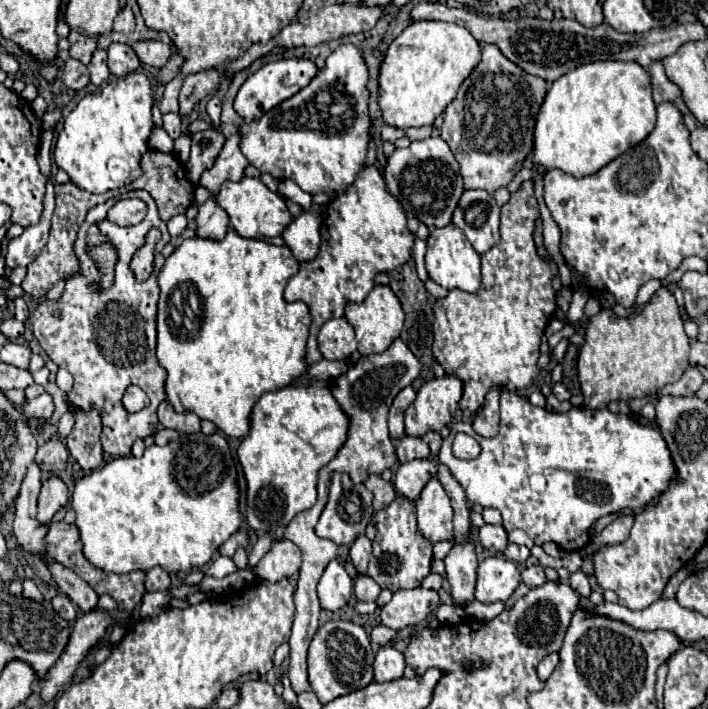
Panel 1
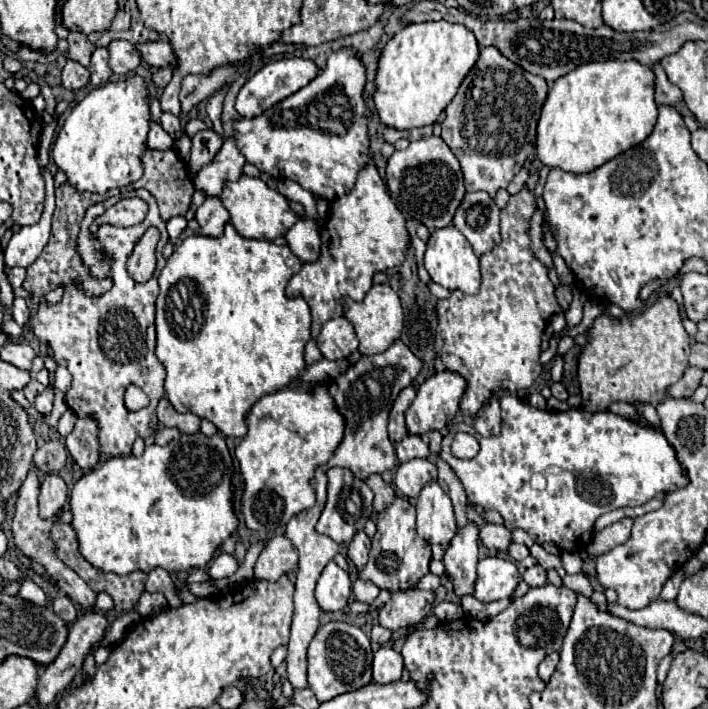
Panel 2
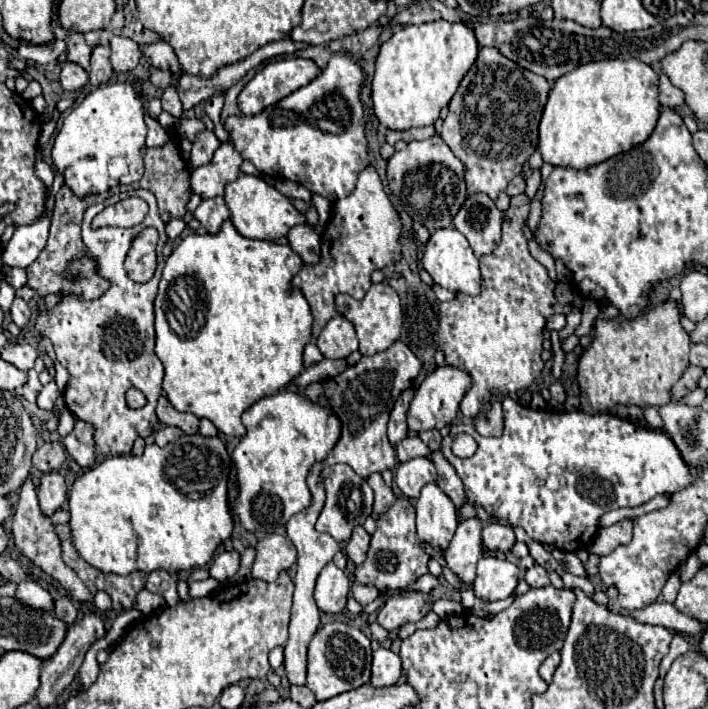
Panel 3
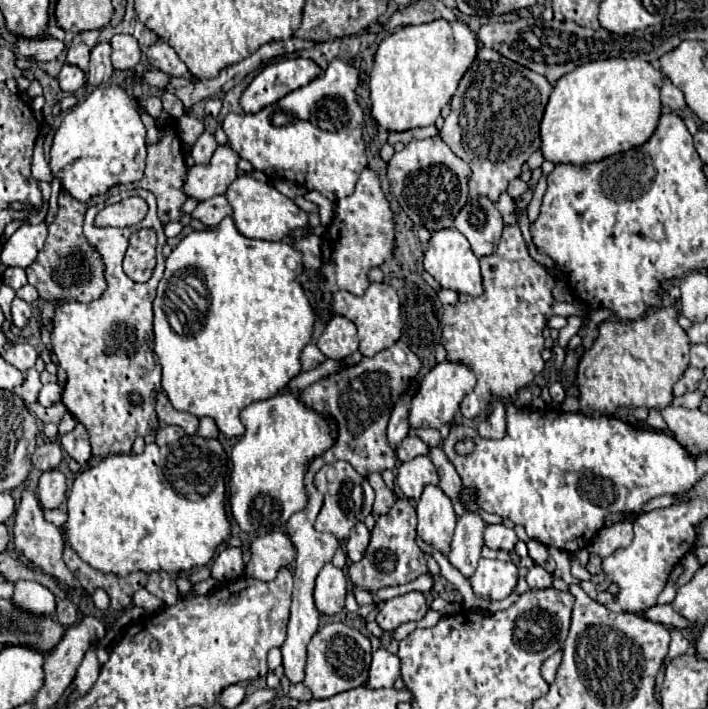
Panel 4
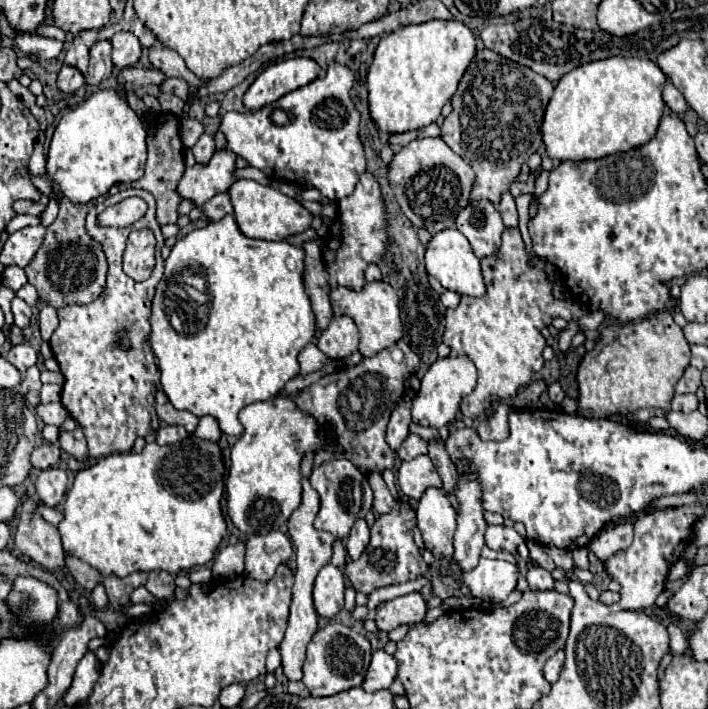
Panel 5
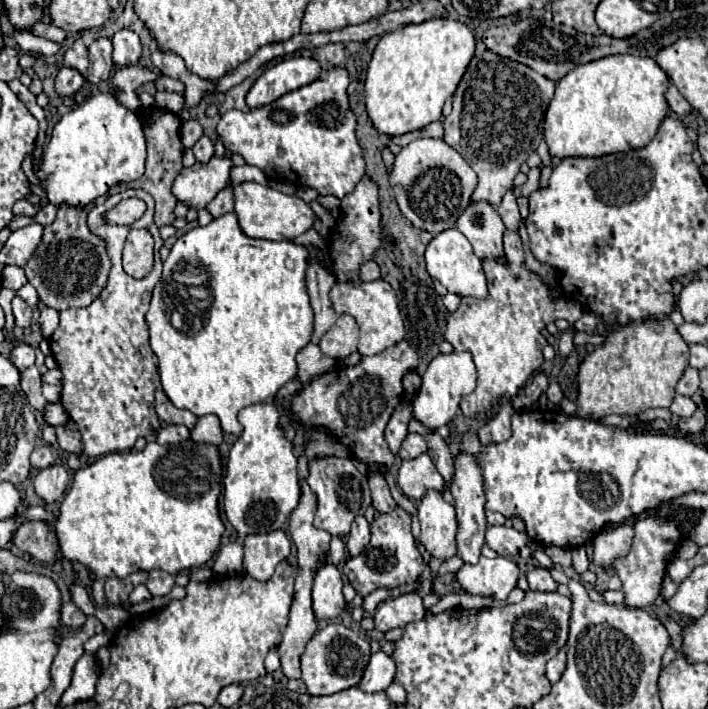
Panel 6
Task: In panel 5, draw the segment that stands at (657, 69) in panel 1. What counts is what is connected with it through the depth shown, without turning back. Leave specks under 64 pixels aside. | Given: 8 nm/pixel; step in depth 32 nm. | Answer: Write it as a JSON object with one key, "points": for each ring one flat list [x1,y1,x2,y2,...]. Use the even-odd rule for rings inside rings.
{"points":[[668,82,666,88,664,88,664,102,676,114,682,114,682,112,688,110,688,102,684,100,684,96,680,94,680,90,672,82]]}

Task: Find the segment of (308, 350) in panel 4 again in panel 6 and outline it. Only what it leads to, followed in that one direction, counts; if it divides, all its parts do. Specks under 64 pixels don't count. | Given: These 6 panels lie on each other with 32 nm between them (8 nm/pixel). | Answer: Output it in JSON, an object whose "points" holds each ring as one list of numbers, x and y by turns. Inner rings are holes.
{"points":[[309,343,296,355,298,372,296,378,300,384,308,384,316,376,332,370,336,366,336,360,325,355,318,345]]}

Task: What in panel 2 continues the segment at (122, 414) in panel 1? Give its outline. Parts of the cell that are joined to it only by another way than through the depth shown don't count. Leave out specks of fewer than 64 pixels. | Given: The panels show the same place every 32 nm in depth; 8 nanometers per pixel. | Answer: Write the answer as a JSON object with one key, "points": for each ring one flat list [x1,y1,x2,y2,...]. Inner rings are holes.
{"points":[[130,190,126,196,138,196,146,200,150,206,144,222,132,228,118,228,118,226,100,226,96,234,90,232,90,224,96,216,104,214,108,206,116,202,116,198,108,198,98,202,86,210,80,230,80,244,78,252,90,266,92,276,96,278,112,278,112,288,96,298,84,296,82,290,68,286,62,300,54,306,46,306,40,302,36,316,32,318,34,334,40,342,48,342,54,350,54,360,60,366,66,366,72,374,72,386,66,392,68,408,80,418,94,418,98,424,98,442,100,454,106,456,128,456,132,452,132,444,136,438,152,436,158,430,156,418,156,404,164,396,164,376,166,370,162,362,154,354,156,346,156,330,154,330,154,302,158,296,158,276,166,264,162,256,162,248,168,242,166,222,160,220,158,206,154,196,148,190],[156,226,160,230,160,242,156,248,158,266,150,282,138,284,130,278,126,270,126,258,134,250,136,240,144,234,146,228],[134,384,146,392,150,404,138,412,130,412,124,406,124,392]]}

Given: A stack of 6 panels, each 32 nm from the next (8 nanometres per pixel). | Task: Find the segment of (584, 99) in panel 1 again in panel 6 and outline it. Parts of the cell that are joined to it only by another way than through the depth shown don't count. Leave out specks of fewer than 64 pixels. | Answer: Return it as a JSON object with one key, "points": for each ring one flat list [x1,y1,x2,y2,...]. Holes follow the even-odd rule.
{"points":[[614,54,576,66,556,84,556,94,546,110,544,140,548,142,550,156,562,160,564,156,604,156,644,148,656,136,660,122,668,116,670,108,664,96,668,86,668,74,648,56,640,58,632,54]]}

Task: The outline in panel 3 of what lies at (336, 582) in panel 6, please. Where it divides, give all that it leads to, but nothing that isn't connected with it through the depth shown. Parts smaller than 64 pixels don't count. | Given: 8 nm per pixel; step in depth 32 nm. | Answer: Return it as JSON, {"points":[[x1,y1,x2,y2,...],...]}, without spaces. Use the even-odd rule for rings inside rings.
{"points":[[332,562,326,564,316,580,314,600,320,612,336,614,346,606,346,598,350,594,350,580,344,570,336,568]]}

